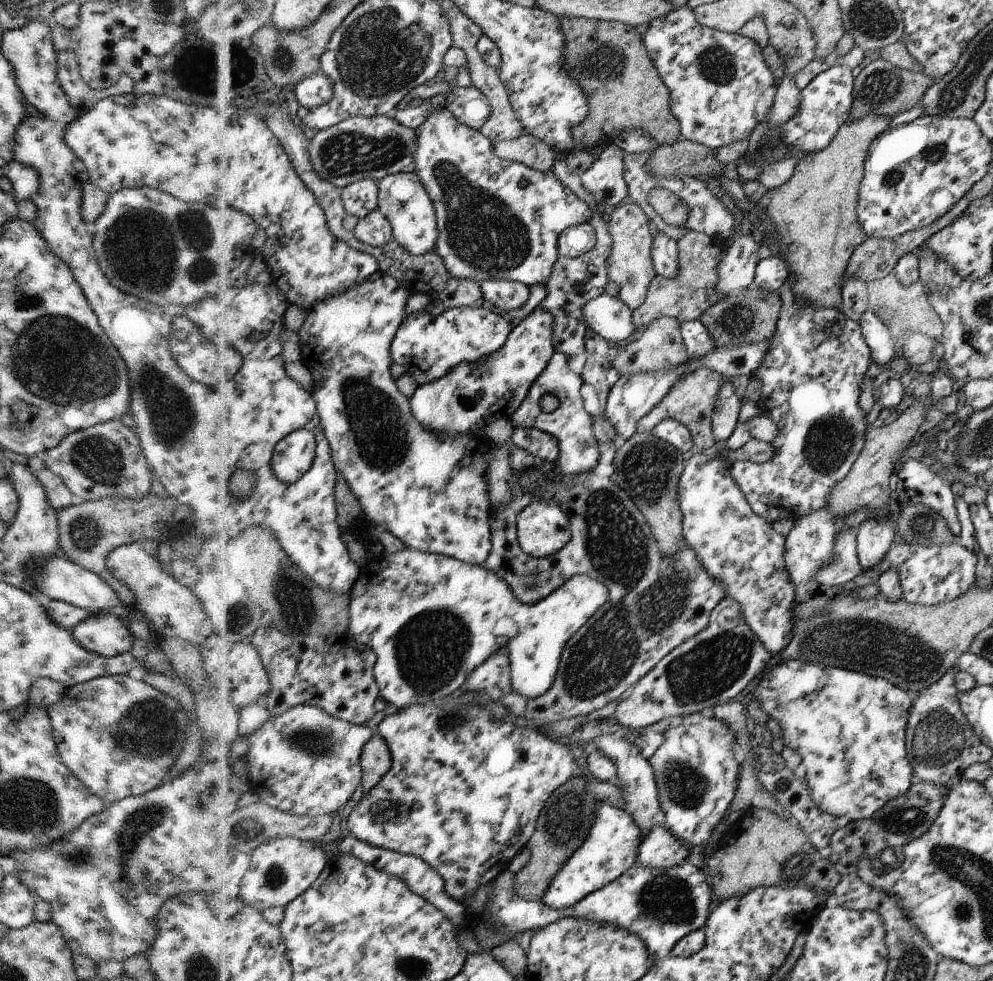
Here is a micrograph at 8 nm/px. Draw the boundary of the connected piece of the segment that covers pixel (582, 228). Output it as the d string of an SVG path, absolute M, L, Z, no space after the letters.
M584 223L566 228L560 236L558 250L560 257L576 258L586 254L597 241L593 226Z

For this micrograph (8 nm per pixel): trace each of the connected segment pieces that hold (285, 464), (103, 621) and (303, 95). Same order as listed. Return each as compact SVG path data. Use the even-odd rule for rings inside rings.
M310 430L293 432L277 446L273 458L274 472L286 484L297 483L310 472L316 455L316 432Z
M95 612L73 627L76 642L101 657L116 657L131 650L135 636L129 626L114 613Z
M320 69L316 76L303 80L294 91L301 107L317 109L327 105L335 97L335 81L324 69Z

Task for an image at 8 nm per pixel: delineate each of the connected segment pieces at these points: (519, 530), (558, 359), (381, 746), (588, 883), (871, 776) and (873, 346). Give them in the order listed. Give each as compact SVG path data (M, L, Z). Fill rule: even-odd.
M534 499L516 519L514 524L515 539L527 555L540 558L559 550L570 540L572 529L569 526L568 513L560 511L557 504Z
M558 352L553 354L546 370L533 382L528 396L522 401L520 408L511 414L510 418L514 429L537 428L554 435L554 438L559 440L557 466L550 472L554 483L563 482L563 476L568 473L578 474L594 469L599 463L598 458L600 458L598 442L592 434L592 416L584 410L584 402L582 402L582 394L580 394L582 380L578 374L568 368L566 357L565 354ZM544 394L553 394L559 400L558 408L551 413L542 412L538 405Z
M376 733L369 744L365 746L362 764L365 768L363 781L365 795L378 785L393 767L390 745L380 733Z
M598 801L595 821L584 842L565 860L553 876L540 902L553 909L569 909L590 893L616 881L637 862L641 830L635 820L620 807Z
M792 659L786 662L776 662L775 668L771 672L767 672L767 676L760 681L754 697L760 699L762 710L770 718L774 718L780 722L780 726L784 730L784 734L781 735L784 740L784 746L789 746L797 750L798 754L802 757L801 764L804 766L804 770L806 770L805 778L811 788L811 797L821 811L830 813L836 818L846 814L852 821L863 818L872 820L890 799L908 792L908 789L916 781L913 776L913 765L908 757L908 746L905 744L905 734L908 732L909 714L913 702L907 692L904 692L901 687L894 686L892 681L882 677L873 677L866 673L849 671L848 669L825 667L814 664L811 661Z
M870 311L861 316L860 323L874 362L880 366L888 366L894 356L900 354L889 328L880 326L877 316Z

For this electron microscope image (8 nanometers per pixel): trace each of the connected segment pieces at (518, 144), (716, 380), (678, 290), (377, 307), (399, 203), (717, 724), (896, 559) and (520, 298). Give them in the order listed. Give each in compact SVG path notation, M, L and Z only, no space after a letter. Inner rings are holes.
M526 133L514 140L493 143L493 151L502 160L518 161L540 172L552 170L557 160L555 152L549 146Z
M698 367L684 373L672 388L658 401L657 405L642 420L638 421L637 432L648 432L666 419L676 419L689 428L696 448L707 448L716 444L713 434L714 413L718 406L719 393L725 384L725 378L720 371L710 367Z
M684 228L684 234L676 241L678 246L678 272L676 273L676 277L666 278L656 274L651 280L644 303L637 309L634 309L631 316L633 325L636 328L648 326L648 323L655 321L656 318L661 316L677 318L682 322L696 321L706 314L718 301L726 298L726 296L717 293L716 290L717 283L719 282L719 272L717 270L727 252L725 240L719 236L710 237L707 234Z
M386 269L378 271L376 275L361 282L361 285L356 285L354 289L340 291L334 293L328 298L317 302L317 305L310 312L307 323L301 328L299 334L303 344L303 362L313 370L316 389L314 390L317 398L319 413L322 419L323 428L327 437L330 439L331 447L333 448L333 457L339 471L344 473L344 476L351 484L352 490L357 494L360 502L363 504L364 514L369 520L375 522L376 525L386 528L388 532L399 538L406 547L414 547L418 550L426 551L427 553L436 553L446 555L452 558L457 558L471 565L484 565L489 558L491 549L491 530L488 519L490 518L491 504L489 503L489 486L487 485L487 471L491 464L489 455L493 452L492 448L496 443L487 439L478 438L477 432L468 432L457 438L456 435L448 433L439 433L438 431L429 431L423 424L419 422L413 411L412 398L408 398L400 392L398 384L396 384L395 376L393 375L393 366L395 363L393 357L393 342L397 337L401 326L405 324L407 318L407 304L411 297L410 288L405 286L395 274L390 274ZM420 474L432 474L432 486L426 484L426 480L420 480Z
M398 173L379 181L379 209L393 224L395 238L413 255L427 255L437 250L441 240L439 216L434 199L421 176L414 173Z
M701 711L684 715L681 724L665 728L664 741L658 746L654 756L648 759L656 775L661 810L666 817L664 826L668 827L686 846L706 844L726 814L739 787L741 766L732 753L736 732L726 721Z
M894 541L883 561L872 569L884 573L894 569L903 590L903 599L917 605L937 605L954 600L971 589L977 582L977 555L960 542L924 546Z
M486 280L480 286L483 297L504 312L519 309L530 296L529 288L518 281Z

